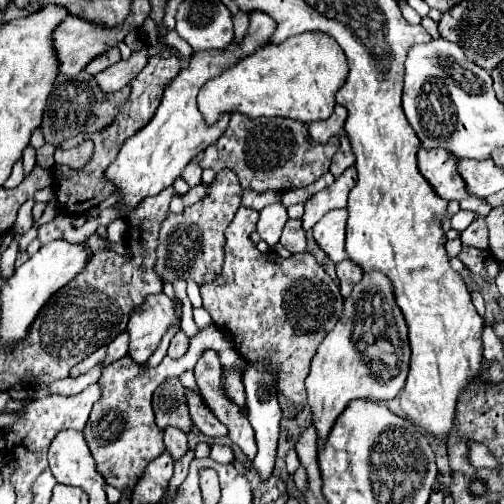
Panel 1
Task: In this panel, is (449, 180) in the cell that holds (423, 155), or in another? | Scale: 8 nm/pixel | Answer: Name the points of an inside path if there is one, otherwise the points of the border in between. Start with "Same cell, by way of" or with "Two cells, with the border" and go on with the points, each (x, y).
Same cell, by way of (434, 170)

